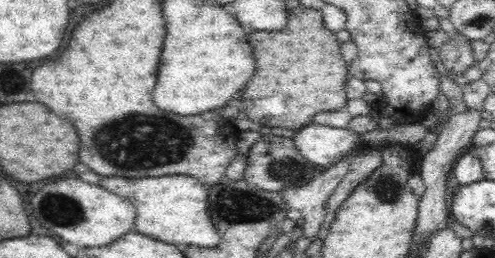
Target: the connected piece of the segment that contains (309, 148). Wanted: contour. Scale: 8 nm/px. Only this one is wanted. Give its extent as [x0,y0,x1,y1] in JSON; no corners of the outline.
[292,122,363,168]

